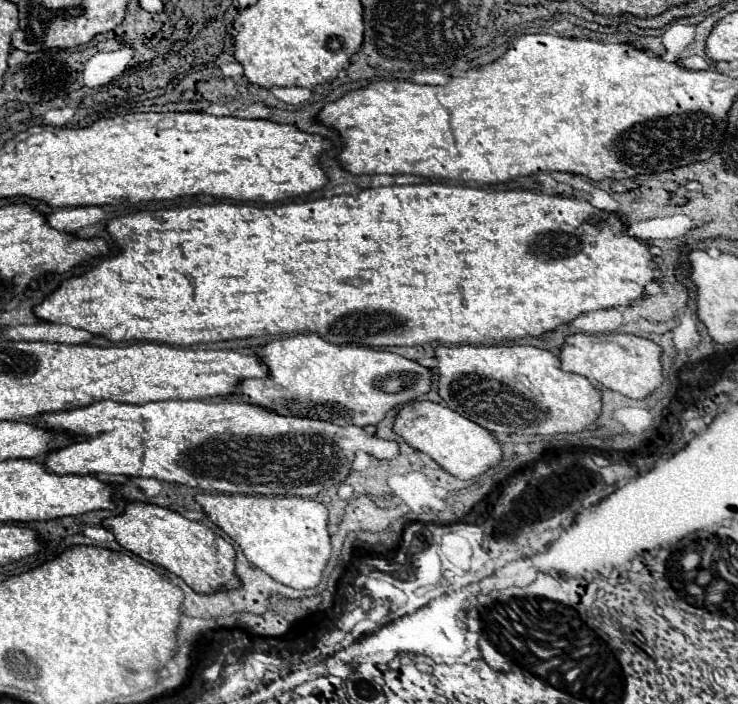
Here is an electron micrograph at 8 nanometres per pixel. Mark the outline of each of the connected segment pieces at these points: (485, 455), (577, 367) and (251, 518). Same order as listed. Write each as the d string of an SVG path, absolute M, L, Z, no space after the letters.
M412 401L400 407L394 419L394 433L400 435L412 449L432 457L444 471L458 479L474 479L494 467L500 457L500 443L474 421L458 415L456 411L432 401Z
M608 333L608 335L568 335L560 349L560 367L570 373L588 377L592 383L622 393L630 399L644 399L662 385L660 347L648 339L636 335Z
M196 493L194 499L202 505L206 517L208 517L214 525L218 525L234 543L240 545L240 549L242 549L242 553L246 555L246 559L248 559L254 567L258 567L258 569L262 569L264 573L268 573L274 581L284 583L284 585L294 587L294 589L312 589L312 587L316 587L316 585L320 583L322 571L324 571L326 561L328 561L328 557L330 557L330 535L328 535L328 529L326 529L326 525L328 525L328 511L326 511L326 507L324 507L322 503L318 503L318 501L314 501L314 499L304 499L304 497L266 497L266 495L242 495L242 493L236 493L236 495L224 495L224 493Z

